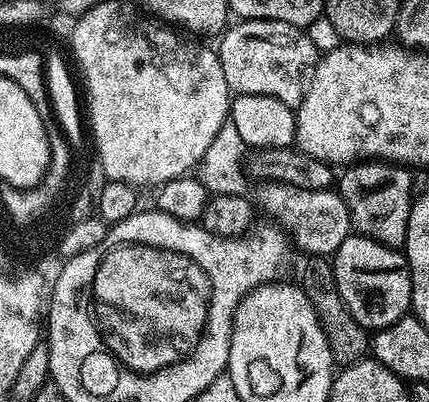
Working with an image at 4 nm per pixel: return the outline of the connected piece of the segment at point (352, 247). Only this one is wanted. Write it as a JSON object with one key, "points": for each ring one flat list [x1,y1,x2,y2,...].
{"points":[[351,233,332,256,336,288,352,316,367,331,377,332,407,317,411,309,410,264,401,249,385,246,363,234]]}

